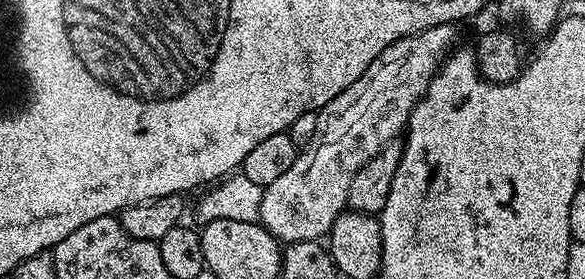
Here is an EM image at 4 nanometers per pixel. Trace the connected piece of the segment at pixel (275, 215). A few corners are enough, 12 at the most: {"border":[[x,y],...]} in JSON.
{"border":[[457,27],[399,38],[316,114],[259,225],[314,242],[408,125]]}

